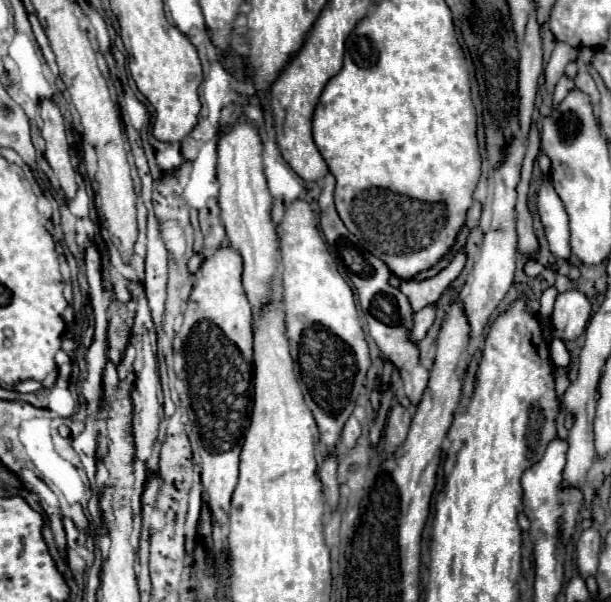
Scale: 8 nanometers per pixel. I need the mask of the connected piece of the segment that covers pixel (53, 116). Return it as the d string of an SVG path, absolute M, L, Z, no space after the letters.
M53 98L41 100L39 112L41 112L41 120L43 120L41 136L45 138L45 158L49 160L51 168L55 170L55 176L59 180L61 190L65 192L65 198L71 200L71 198L75 198L77 182L75 182L75 170L71 166L63 116L61 116L57 104L53 102Z

